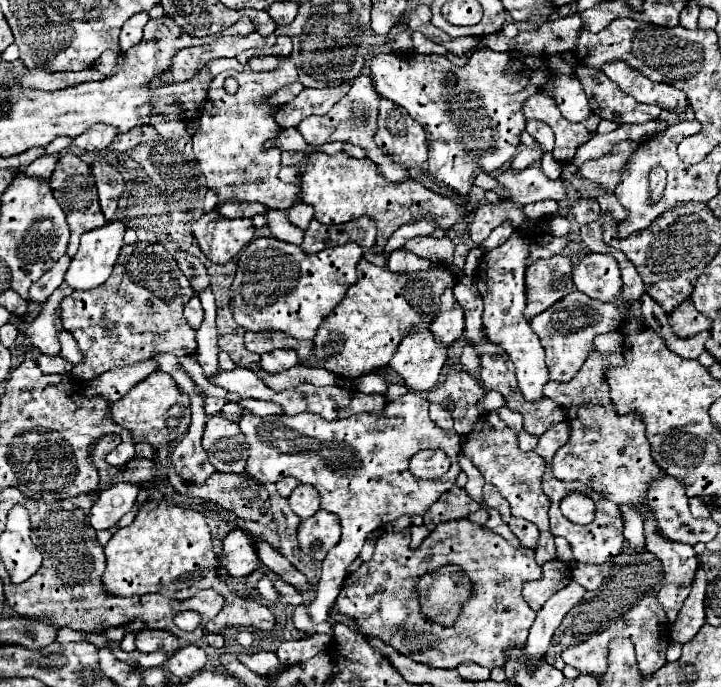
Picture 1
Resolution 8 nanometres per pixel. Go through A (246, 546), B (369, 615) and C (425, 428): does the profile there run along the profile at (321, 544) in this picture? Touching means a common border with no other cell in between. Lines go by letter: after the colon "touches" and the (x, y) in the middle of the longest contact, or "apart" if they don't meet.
A: apart
B: apart
C: touches (340, 530)

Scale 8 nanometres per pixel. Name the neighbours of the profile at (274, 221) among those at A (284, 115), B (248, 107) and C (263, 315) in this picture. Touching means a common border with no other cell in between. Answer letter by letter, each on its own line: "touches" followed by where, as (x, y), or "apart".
A: apart
B: touches (277, 209)
C: touches (286, 241)

